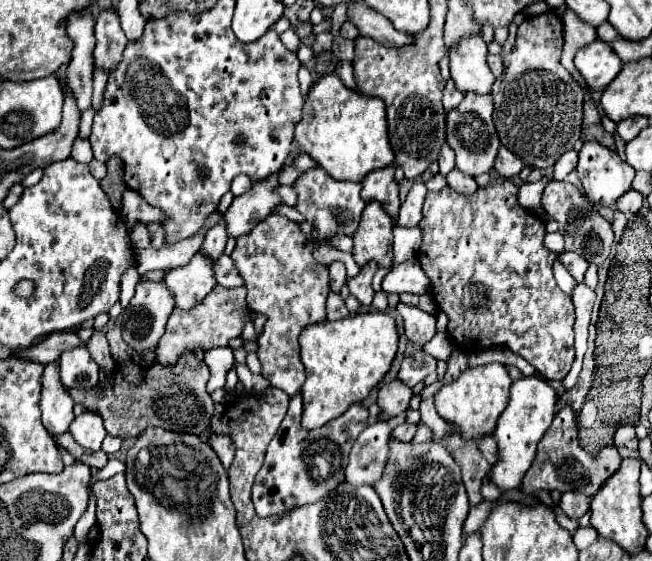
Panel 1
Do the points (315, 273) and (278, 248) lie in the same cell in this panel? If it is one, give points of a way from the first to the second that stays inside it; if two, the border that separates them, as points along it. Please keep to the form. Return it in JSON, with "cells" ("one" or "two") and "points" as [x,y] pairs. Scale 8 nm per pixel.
{"cells":"one","points":[[291,261]]}

